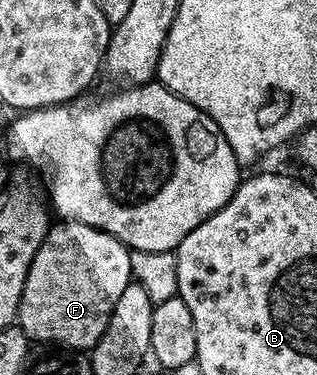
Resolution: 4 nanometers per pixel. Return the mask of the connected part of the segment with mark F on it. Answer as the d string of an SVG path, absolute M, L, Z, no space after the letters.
M69 221L55 222L44 237L36 257L32 257L32 265L28 269L18 306L17 326L22 328L27 340L39 339L42 342L39 344L42 345L92 349L100 341L112 309L116 301L120 301L120 293L124 293L131 281L130 251L119 239L92 225Z

